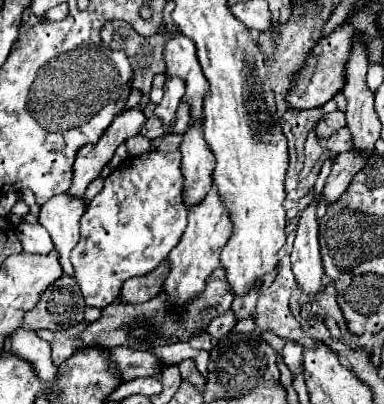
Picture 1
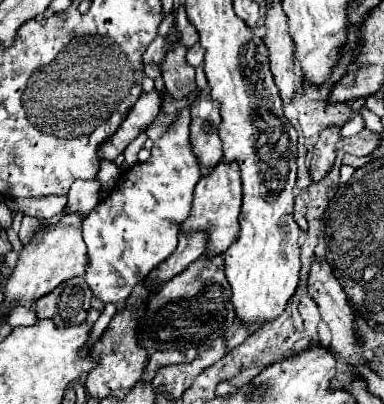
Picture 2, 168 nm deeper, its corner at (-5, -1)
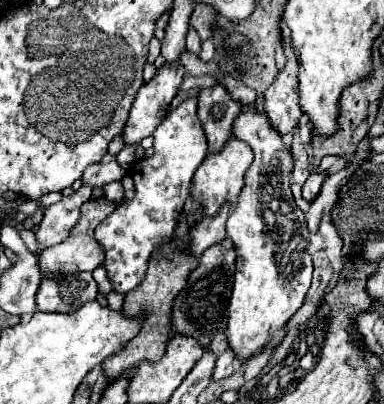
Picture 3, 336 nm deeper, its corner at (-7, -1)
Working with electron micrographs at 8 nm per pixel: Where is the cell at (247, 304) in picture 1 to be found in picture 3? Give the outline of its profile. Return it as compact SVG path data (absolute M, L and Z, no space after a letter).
M226 349L226 351L218 357L218 361L216 361L216 367L214 367L214 375L212 375L212 379L214 379L214 381L226 379L226 377L232 375L232 371L234 371L234 355L232 355L232 351Z

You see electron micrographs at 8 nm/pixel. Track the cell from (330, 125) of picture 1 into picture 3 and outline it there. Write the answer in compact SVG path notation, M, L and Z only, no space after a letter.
M316 173L316 175L312 175L312 177L306 179L306 183L304 183L304 187L302 187L302 197L304 197L308 203L312 203L312 201L316 199L316 195L320 193L322 181L324 181L324 177L322 177L320 173Z

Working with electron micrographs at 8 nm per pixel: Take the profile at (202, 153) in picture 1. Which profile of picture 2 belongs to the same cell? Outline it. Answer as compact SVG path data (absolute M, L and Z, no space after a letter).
M198 95L192 105L190 143L200 163L200 173L208 175L222 159L222 141L218 139L218 103L208 95Z

